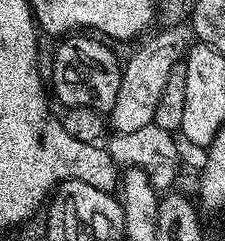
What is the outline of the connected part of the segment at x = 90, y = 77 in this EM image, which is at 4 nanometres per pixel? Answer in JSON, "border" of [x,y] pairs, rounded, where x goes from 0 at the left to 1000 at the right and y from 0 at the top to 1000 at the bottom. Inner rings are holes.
{"border":[[[311,137],[258,178],[271,183],[249,183],[244,207],[231,216],[236,361],[227,344],[227,378],[231,390],[236,378],[253,390],[271,436],[418,444],[440,465],[498,448],[511,386],[529,378],[538,349],[538,278],[529,245],[520,261],[516,220],[484,199],[498,191],[396,137]]]}

